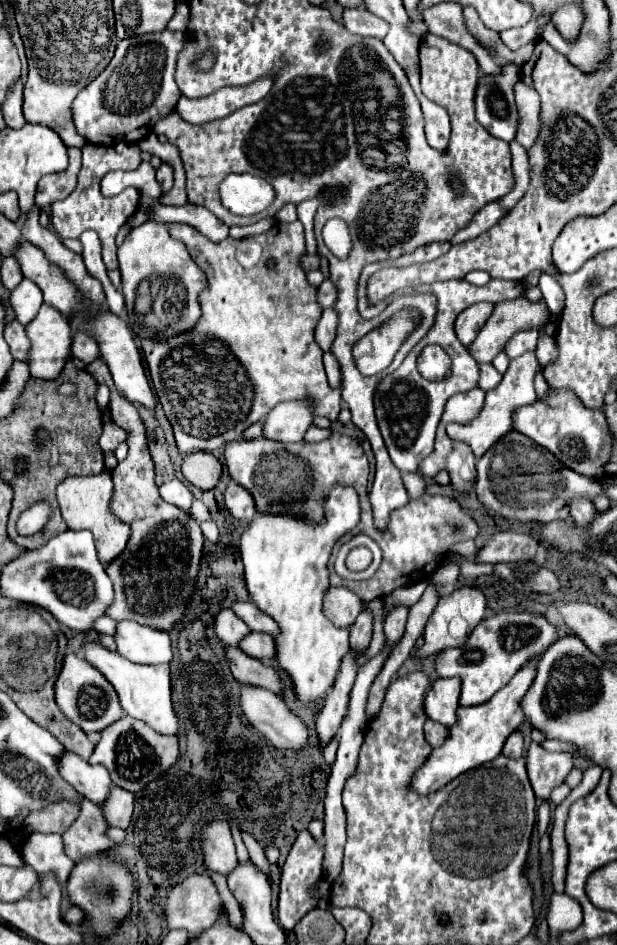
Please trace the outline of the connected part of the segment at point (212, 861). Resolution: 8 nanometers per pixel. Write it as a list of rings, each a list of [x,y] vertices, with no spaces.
[[[214,820],[202,834],[202,848],[206,852],[206,866],[212,872],[228,876],[236,868],[236,850],[230,834],[230,826],[222,820]]]

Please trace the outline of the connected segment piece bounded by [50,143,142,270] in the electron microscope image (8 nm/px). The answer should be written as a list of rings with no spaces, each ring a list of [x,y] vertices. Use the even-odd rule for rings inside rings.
[[[128,143],[126,148],[120,153],[116,152],[112,146],[86,144],[82,148],[82,168],[80,168],[80,174],[78,174],[76,190],[68,198],[64,198],[60,202],[54,202],[50,206],[50,210],[52,210],[52,226],[60,234],[60,238],[80,238],[80,234],[84,230],[98,232],[100,242],[102,242],[104,264],[108,266],[108,270],[116,270],[118,268],[116,234],[126,224],[126,220],[136,212],[138,202],[140,202],[140,194],[136,192],[136,188],[126,188],[118,196],[106,198],[100,192],[100,180],[110,170],[134,170],[134,168],[140,166],[140,162],[142,160],[140,160],[138,143]]]

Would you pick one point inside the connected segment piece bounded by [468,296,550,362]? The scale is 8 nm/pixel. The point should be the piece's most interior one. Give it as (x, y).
(508, 318)

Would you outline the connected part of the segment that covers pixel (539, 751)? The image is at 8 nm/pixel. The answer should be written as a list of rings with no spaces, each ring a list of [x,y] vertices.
[[[532,742],[526,754],[526,768],[534,794],[542,800],[548,800],[552,788],[560,786],[574,766],[570,754],[548,752],[538,742]]]

